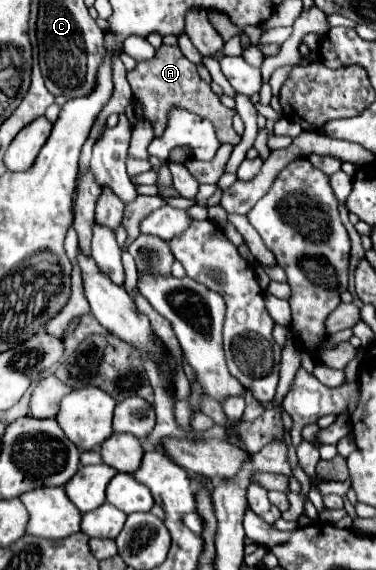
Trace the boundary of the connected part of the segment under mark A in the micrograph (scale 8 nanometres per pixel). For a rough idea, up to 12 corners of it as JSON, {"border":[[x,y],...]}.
{"border":[[178,46],[128,72],[155,136],[170,104],[208,118],[238,144],[234,110],[206,84]]}

